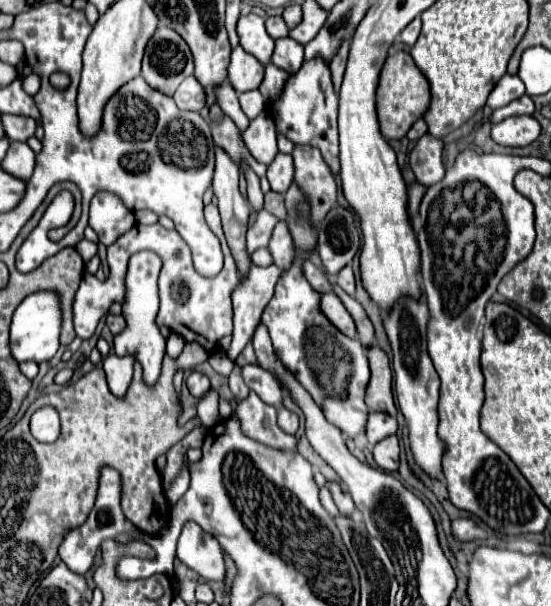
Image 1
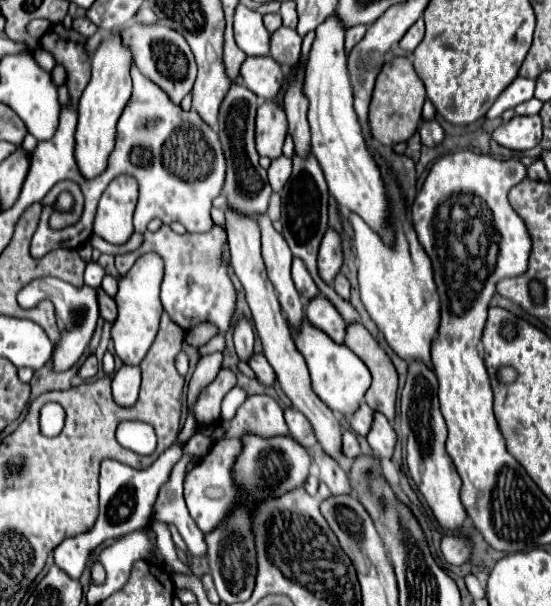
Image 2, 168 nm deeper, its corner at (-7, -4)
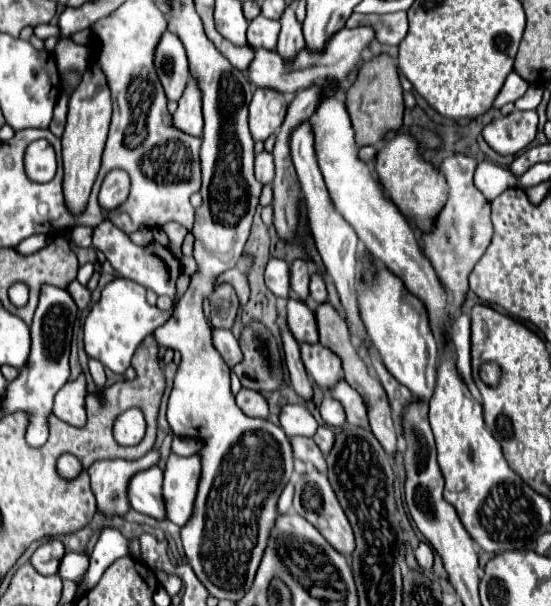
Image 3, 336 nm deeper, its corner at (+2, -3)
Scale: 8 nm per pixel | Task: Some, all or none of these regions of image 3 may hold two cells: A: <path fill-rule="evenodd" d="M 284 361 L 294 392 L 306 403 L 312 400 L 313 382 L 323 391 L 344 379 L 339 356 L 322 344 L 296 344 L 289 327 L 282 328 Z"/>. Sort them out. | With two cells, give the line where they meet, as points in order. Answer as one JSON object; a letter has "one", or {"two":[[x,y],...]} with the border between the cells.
{"A":{"two":[[300,345],[300,360],[312,382]]}}

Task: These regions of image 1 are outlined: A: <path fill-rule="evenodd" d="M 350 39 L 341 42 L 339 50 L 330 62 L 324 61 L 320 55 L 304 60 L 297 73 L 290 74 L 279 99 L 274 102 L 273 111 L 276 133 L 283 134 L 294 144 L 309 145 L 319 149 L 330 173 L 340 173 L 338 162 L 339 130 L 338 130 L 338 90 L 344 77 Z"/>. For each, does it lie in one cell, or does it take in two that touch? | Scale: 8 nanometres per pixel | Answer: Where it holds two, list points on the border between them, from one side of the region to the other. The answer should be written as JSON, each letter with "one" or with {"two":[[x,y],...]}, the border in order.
{"A":{"two":[[328,62],[331,80],[337,90]]}}

